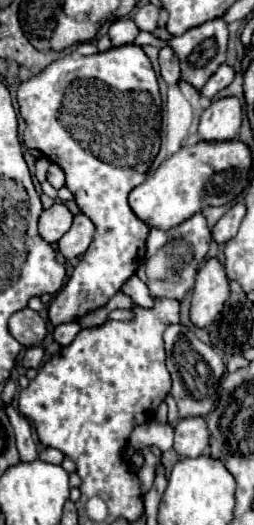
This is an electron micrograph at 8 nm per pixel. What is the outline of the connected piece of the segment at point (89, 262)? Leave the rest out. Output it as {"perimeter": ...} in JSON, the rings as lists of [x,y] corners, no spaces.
{"perimeter":[[[122,45],[90,57],[66,55],[64,59],[50,63],[40,75],[34,75],[20,85],[18,103],[20,115],[26,119],[24,145],[28,149],[38,149],[46,159],[64,169],[66,187],[74,193],[80,211],[96,225],[92,245],[82,255],[64,289],[54,297],[48,307],[48,319],[56,327],[62,323],[78,321],[86,313],[104,307],[144,261],[150,227],[136,217],[136,213],[128,205],[128,195],[134,187],[144,183],[146,173],[144,169],[136,167],[122,167],[122,161],[154,161],[160,149],[162,101],[156,73],[142,47]]]}

